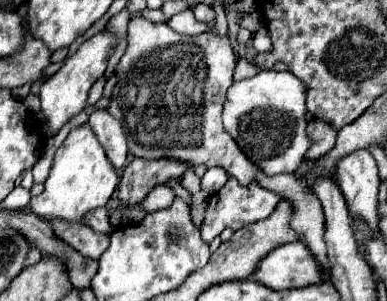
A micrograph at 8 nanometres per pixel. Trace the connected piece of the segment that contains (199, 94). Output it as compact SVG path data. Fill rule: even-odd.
M134 16L128 24L126 40L128 48L114 68L118 82L106 110L122 120L130 154L146 160L172 158L188 166L220 166L242 186L250 186L256 180L280 198L288 198L288 202L294 204L292 228L312 252L322 270L322 280L330 282L330 260L324 246L324 212L316 194L312 194L304 178L298 178L296 174L268 176L258 170L222 128L222 106L238 62L228 36L208 32L184 36L174 32L168 24L154 24Z

